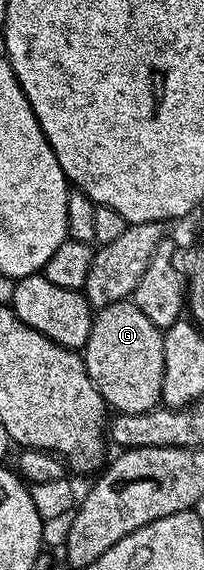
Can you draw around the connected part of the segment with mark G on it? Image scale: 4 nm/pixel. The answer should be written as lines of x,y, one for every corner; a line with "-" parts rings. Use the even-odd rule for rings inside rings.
131,302
108,304
106,308
102,308
96,313
91,326
91,334
83,349
83,359
91,382
95,382
99,394
114,413
143,414
161,404
161,387
165,369
164,341
162,329
156,328
151,322
151,318
147,318
147,314
143,314
143,310
139,310

